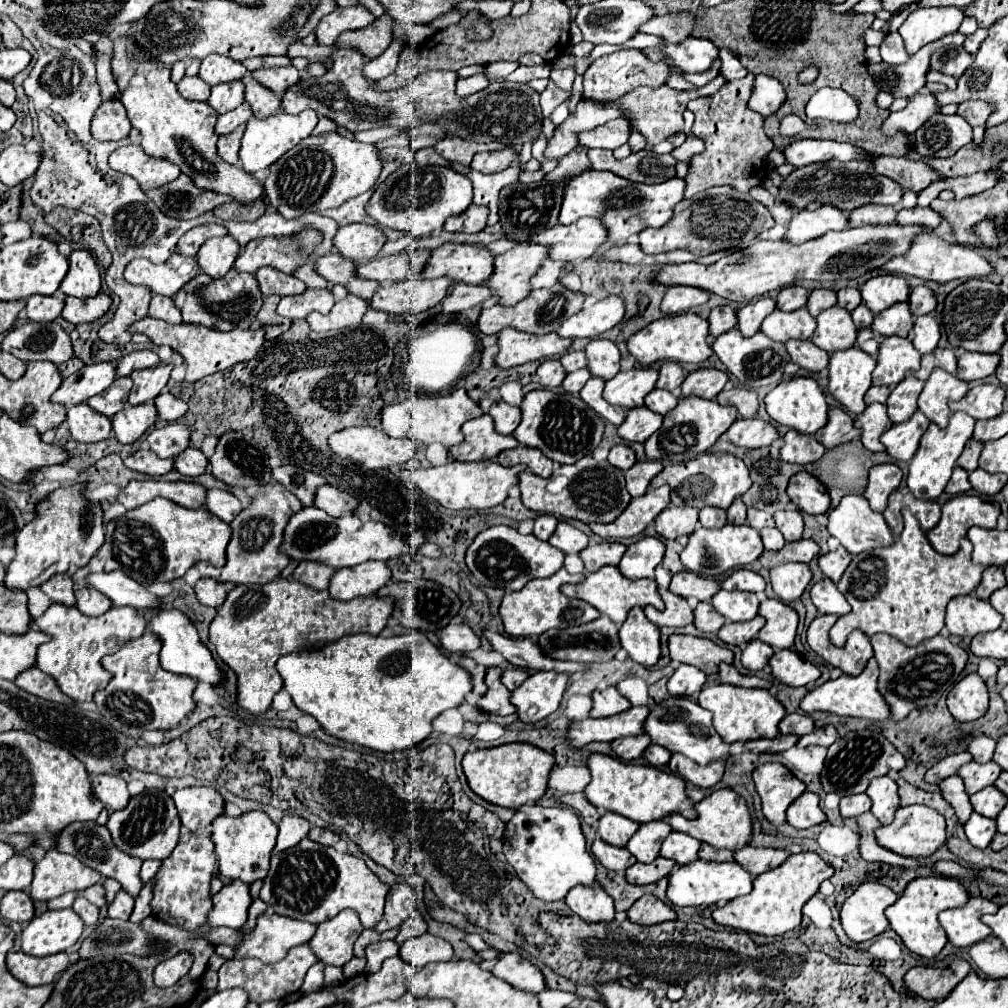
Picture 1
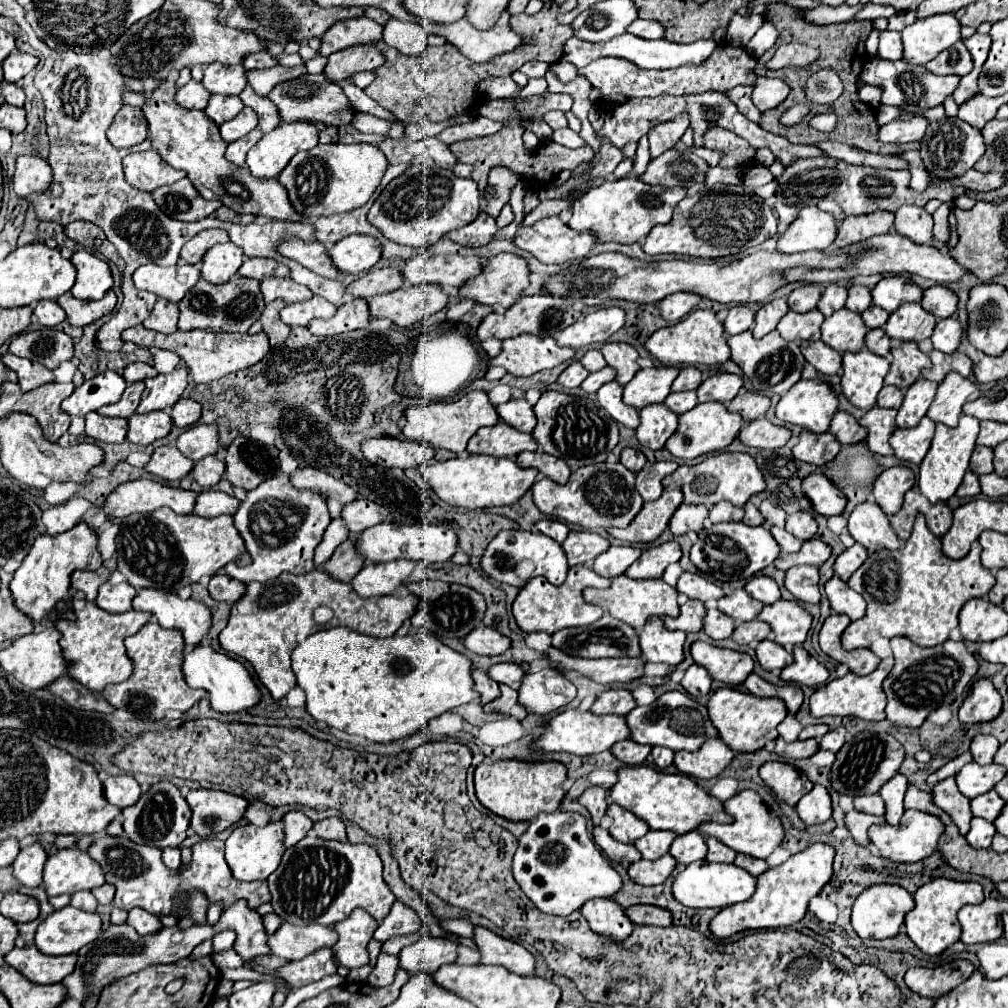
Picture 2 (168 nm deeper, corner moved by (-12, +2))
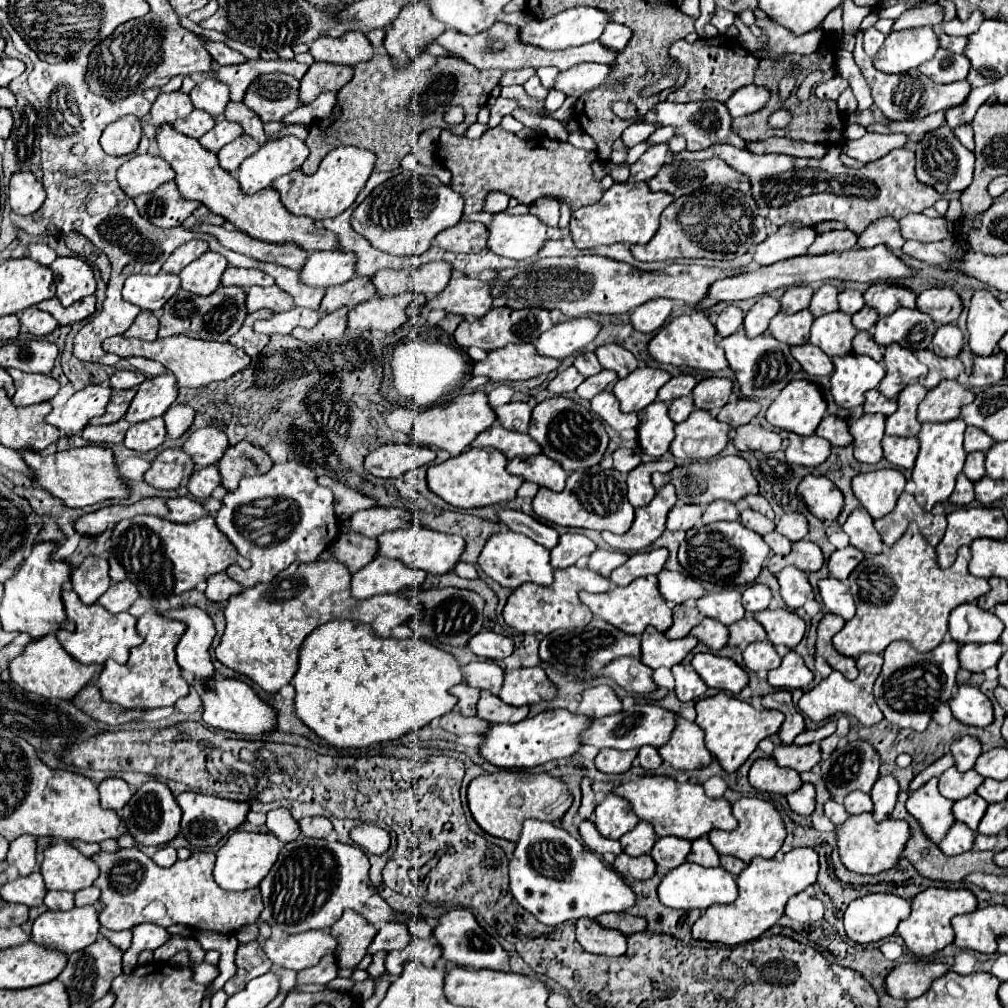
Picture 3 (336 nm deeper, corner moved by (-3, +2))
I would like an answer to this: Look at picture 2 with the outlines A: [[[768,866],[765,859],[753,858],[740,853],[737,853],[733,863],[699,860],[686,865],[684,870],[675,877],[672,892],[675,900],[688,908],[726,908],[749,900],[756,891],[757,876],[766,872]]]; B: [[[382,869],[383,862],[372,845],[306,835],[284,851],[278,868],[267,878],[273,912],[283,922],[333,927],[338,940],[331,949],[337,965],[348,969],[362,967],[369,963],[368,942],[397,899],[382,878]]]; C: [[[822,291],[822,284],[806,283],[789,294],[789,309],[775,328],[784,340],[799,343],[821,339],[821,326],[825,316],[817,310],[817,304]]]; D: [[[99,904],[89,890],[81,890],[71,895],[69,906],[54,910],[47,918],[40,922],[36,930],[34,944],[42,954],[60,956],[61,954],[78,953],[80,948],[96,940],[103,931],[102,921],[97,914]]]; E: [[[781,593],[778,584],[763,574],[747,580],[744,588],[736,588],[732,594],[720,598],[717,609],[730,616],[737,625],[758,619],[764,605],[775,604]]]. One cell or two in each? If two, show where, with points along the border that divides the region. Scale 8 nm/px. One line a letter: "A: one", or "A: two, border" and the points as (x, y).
A: two, border (733, 863), (743, 867), (756, 877)
B: two, border (378, 923), (362, 907), (356, 907), (344, 919), (332, 926)
C: two, border (789, 309), (800, 312), (816, 309)
D: two, border (70, 905), (85, 911), (96, 912)
E: two, border (743, 590), (753, 597), (763, 605)

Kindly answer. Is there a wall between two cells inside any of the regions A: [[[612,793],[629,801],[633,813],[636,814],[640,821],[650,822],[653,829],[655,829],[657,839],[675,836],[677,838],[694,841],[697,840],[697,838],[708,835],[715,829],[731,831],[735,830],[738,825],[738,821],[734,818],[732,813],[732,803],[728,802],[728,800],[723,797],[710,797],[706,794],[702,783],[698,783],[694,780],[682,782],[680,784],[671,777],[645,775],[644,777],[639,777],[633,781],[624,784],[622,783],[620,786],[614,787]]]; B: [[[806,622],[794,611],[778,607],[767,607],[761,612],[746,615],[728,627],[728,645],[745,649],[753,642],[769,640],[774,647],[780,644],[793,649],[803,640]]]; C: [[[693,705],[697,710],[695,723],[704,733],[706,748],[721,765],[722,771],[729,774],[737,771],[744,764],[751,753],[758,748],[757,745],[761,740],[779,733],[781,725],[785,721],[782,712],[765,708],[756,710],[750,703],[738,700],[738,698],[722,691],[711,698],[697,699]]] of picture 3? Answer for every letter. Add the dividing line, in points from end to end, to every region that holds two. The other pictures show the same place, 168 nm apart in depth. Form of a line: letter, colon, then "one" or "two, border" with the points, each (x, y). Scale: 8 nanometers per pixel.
A: one
B: two, border (751, 616), (757, 620), (767, 638)
C: one

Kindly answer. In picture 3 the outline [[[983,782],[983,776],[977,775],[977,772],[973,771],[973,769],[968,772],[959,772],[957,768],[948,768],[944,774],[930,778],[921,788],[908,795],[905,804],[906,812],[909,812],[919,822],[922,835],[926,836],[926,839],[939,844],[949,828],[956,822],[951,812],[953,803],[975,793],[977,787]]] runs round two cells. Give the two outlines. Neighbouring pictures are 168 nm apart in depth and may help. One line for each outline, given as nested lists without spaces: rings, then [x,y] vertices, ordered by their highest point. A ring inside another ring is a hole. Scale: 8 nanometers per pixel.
[[[952,767],[938,776],[939,793],[953,803],[975,793],[977,787],[983,782],[983,776],[977,775],[973,769],[968,772],[959,772],[957,768]]]
[[[938,777],[930,778],[921,788],[908,795],[905,804],[906,812],[919,822],[922,835],[935,844],[939,844],[956,822],[951,812],[952,806],[953,801],[939,793]]]

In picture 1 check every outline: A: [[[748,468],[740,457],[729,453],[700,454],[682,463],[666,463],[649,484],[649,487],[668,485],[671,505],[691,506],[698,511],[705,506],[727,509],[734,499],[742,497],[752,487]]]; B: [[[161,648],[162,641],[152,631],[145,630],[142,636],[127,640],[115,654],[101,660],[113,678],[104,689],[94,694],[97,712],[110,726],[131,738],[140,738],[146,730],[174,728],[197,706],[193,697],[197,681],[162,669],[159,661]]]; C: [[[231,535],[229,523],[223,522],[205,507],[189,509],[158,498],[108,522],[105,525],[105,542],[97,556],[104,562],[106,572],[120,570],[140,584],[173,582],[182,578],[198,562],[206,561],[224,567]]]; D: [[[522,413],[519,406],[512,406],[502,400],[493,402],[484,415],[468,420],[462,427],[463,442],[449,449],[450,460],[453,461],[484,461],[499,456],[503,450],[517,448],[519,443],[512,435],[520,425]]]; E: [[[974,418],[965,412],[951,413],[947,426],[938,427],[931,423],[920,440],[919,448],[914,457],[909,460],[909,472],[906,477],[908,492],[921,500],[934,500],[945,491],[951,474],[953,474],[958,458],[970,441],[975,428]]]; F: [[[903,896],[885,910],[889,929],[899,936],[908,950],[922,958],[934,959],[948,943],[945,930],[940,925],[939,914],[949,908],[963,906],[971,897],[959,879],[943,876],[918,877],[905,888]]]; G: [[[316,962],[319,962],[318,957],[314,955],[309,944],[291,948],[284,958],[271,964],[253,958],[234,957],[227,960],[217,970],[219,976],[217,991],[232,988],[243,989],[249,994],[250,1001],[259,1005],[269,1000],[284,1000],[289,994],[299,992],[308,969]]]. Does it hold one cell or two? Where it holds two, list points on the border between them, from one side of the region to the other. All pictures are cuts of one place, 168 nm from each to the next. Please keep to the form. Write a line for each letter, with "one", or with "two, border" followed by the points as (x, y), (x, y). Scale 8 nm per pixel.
A: one
B: one
C: one
D: two, border (487, 412), (493, 421), (494, 428), (499, 433), (511, 436)
E: one
F: one
G: one

